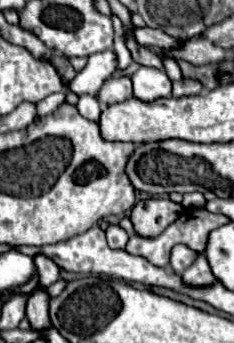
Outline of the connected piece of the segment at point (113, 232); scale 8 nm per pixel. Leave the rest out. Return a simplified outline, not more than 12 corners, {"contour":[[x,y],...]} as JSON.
{"contour":[[111,225],[107,243],[111,249],[123,249],[129,235],[119,225]]}

